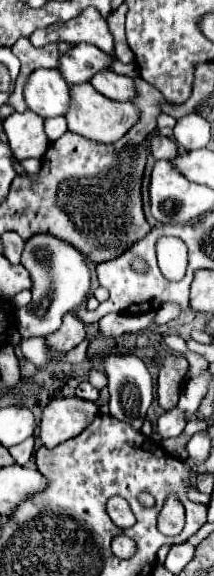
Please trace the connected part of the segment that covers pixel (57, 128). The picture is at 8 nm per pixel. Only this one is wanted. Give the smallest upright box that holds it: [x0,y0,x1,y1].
[45,116,67,142]

